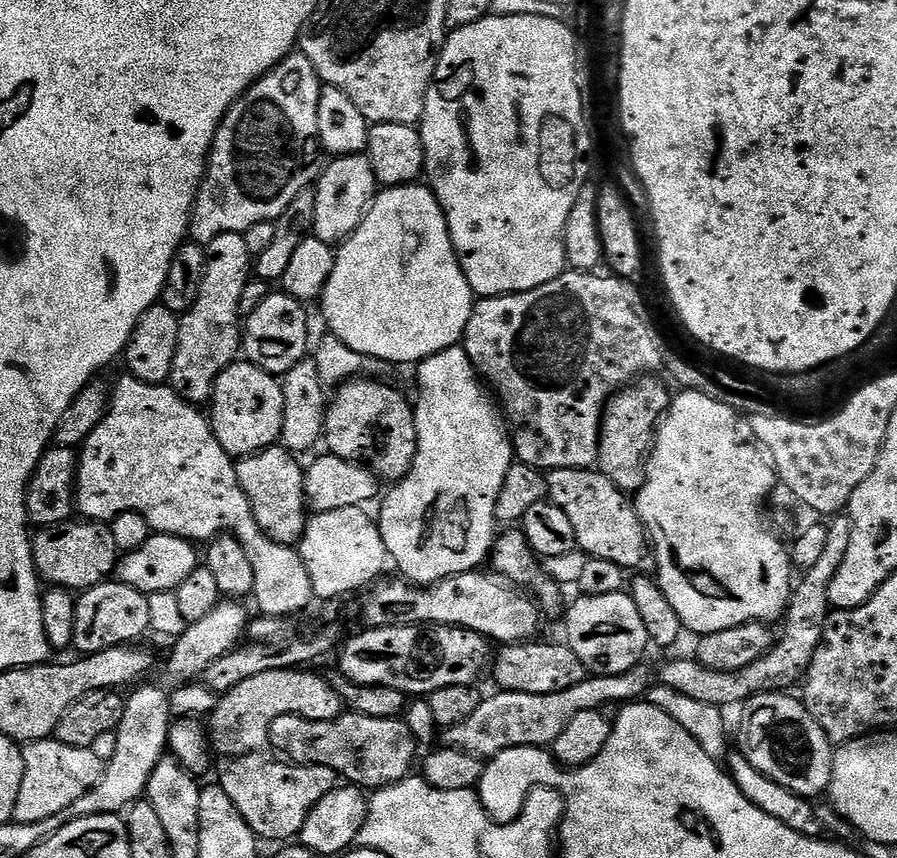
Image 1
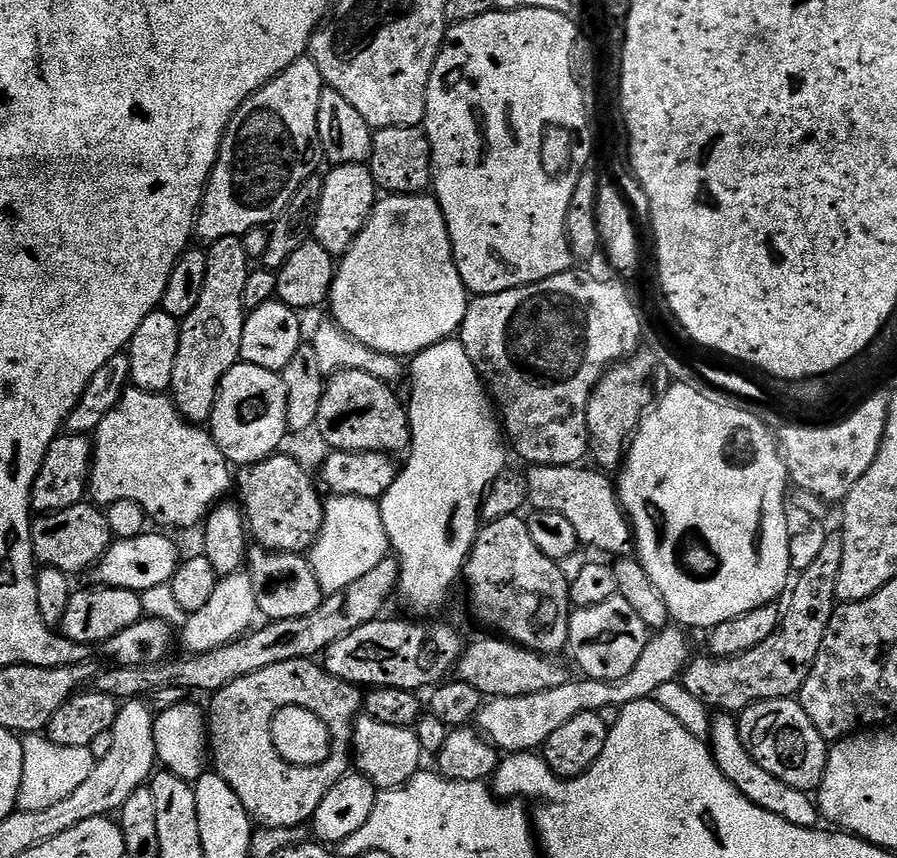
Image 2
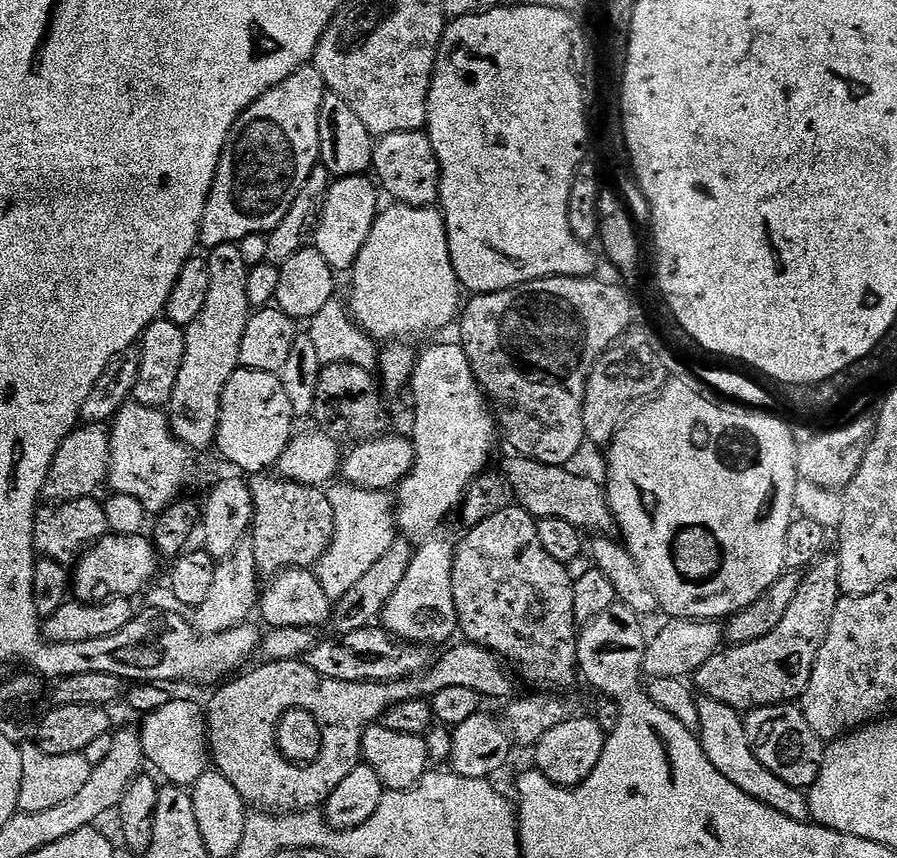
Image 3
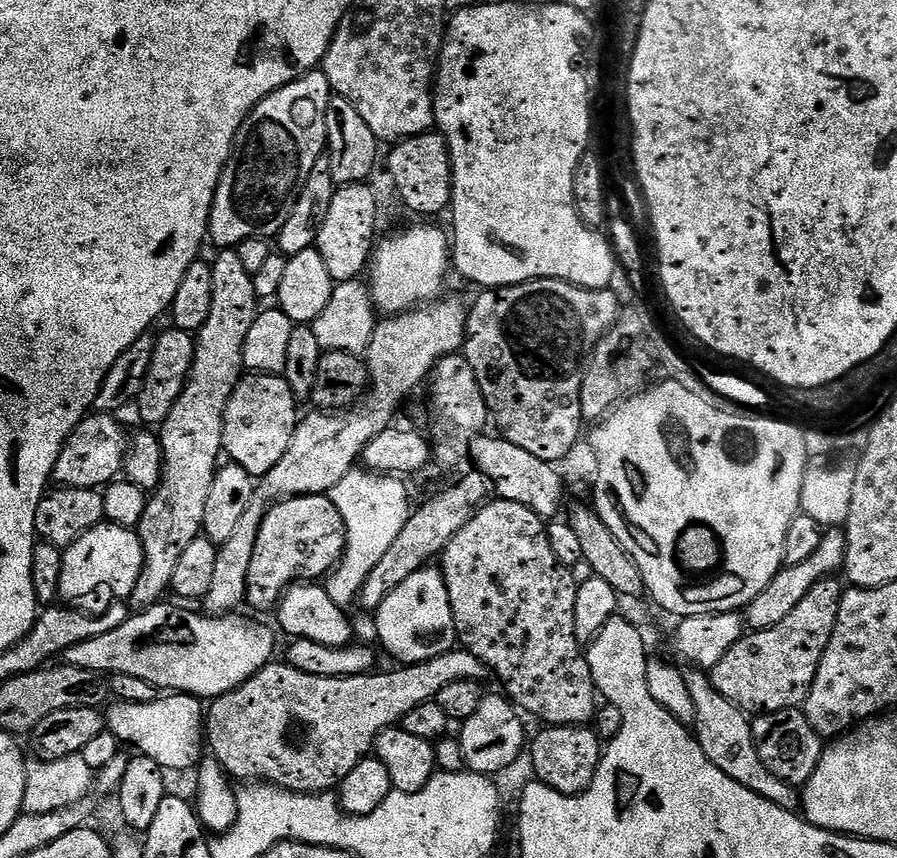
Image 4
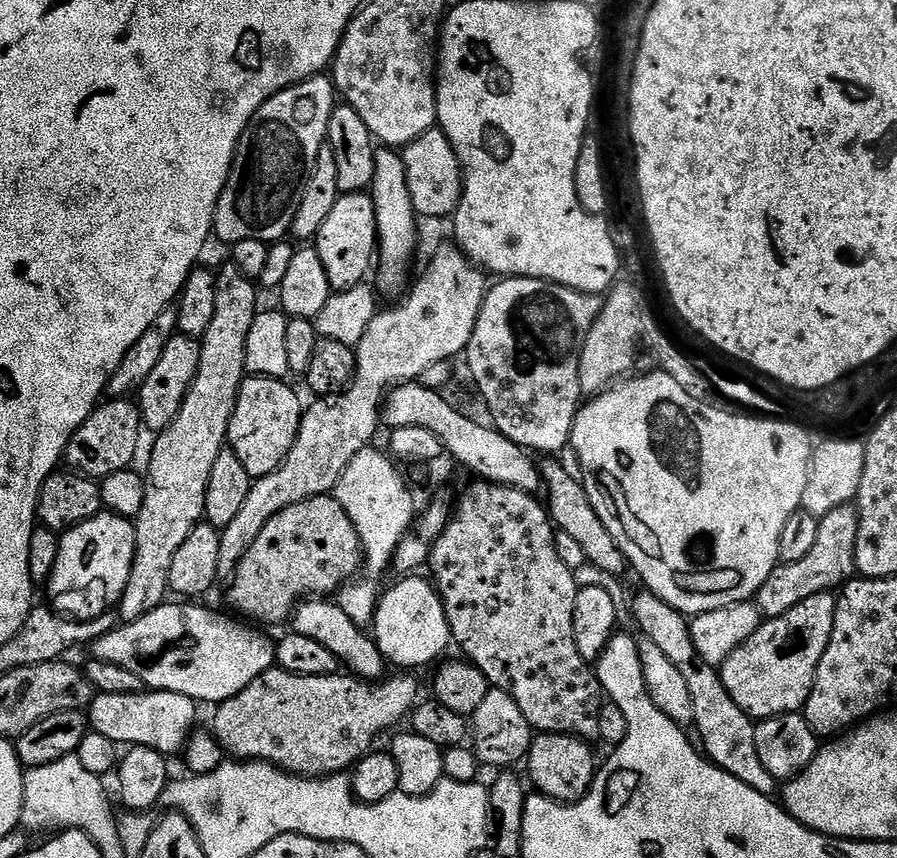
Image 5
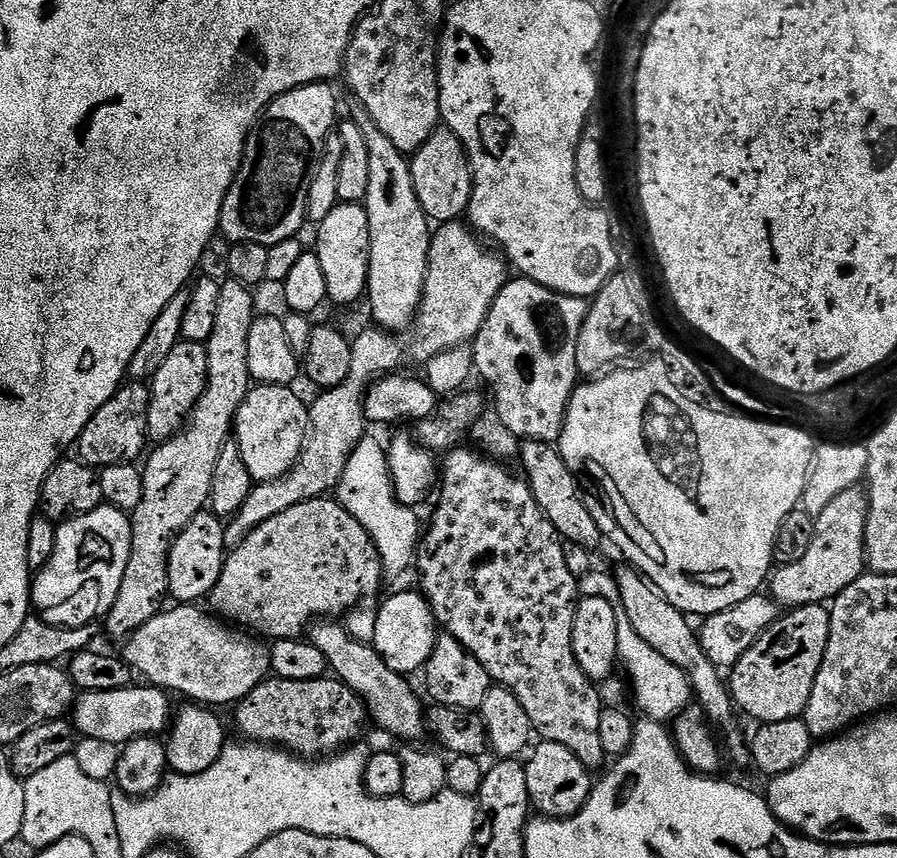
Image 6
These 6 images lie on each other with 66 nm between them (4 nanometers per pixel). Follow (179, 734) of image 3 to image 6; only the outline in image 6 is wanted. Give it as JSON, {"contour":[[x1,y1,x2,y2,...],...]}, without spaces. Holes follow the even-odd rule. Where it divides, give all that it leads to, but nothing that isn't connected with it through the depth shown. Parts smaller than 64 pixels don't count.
{"contour":[[133,684,122,690,92,691,81,693,72,711,72,721,83,736,124,745,134,737,161,735,172,718,169,695,161,688]]}

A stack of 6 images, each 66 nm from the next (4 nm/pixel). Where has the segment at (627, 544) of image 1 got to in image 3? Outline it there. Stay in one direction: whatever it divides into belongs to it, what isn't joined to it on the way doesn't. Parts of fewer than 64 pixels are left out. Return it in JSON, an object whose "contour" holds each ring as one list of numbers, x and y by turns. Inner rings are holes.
{"contour":[[513,455,502,467,502,475,508,482,511,495,519,507,525,508,537,520,562,518,581,533,612,534,617,531,616,520,612,517,610,502,605,485,588,476,568,472,567,467,558,464,543,464,525,456]]}

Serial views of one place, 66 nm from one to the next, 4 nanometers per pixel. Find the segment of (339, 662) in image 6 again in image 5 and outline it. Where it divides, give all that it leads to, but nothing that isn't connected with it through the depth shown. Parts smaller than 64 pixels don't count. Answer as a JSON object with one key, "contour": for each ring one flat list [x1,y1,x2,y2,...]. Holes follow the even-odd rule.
{"contour":[[305,599,291,617,290,628,291,631,302,634,302,638,311,638,313,642,326,646,326,650,330,650,330,654,339,658,341,665,351,675,359,676,361,680,376,682,385,675,386,661,384,655,377,650,375,639,363,627,356,626,346,616,345,611,341,610,331,599]]}

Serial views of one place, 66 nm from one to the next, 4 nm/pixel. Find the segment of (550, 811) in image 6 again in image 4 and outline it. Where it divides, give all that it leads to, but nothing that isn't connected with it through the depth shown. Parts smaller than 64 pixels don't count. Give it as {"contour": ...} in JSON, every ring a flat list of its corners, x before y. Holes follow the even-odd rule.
{"contour":[[548,726,530,740,532,768,536,771,535,779,550,786,563,796,577,796,590,786,594,774,600,765,602,741,595,731,588,726]]}

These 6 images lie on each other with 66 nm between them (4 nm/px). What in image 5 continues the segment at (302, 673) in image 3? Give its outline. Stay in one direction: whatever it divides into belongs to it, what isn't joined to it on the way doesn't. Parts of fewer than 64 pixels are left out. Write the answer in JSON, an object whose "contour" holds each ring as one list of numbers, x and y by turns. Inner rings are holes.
{"contour":[[278,666,260,674,234,698,215,709,212,734,227,755,247,762,262,760,291,772,294,776,319,778,339,776,355,768,363,756,373,751,376,735,387,728,395,729,409,719,410,713,421,703,420,684,412,674,389,675,379,682,361,680,351,674,334,676,294,675]]}

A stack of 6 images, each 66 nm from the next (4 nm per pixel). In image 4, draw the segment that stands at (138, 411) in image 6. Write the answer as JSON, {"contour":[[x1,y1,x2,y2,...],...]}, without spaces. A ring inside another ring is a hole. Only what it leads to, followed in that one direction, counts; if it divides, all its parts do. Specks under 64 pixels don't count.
{"contour":[[89,414,70,434,70,438,62,446,58,454,58,462,52,468,51,479,62,488,95,488,103,489,125,471,126,457,130,451,130,436,124,433,117,417,112,414]]}

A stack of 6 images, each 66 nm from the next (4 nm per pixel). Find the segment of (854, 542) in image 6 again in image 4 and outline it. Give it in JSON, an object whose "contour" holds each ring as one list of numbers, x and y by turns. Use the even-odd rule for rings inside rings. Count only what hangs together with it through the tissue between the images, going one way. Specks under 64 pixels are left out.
{"contour":[[829,527,821,535,820,544,810,554,810,558,806,558,801,564,789,564,781,568,778,575,770,582,770,586,766,586,766,590,762,590,758,598,749,602,742,612,745,625,754,632,770,630,770,626,778,626,778,622,782,622,782,618,786,618,786,614,790,614,790,610,794,610,794,606,798,606,798,602,802,602,802,598,810,594,815,584,835,577,843,569,845,558,846,534,843,527]]}

